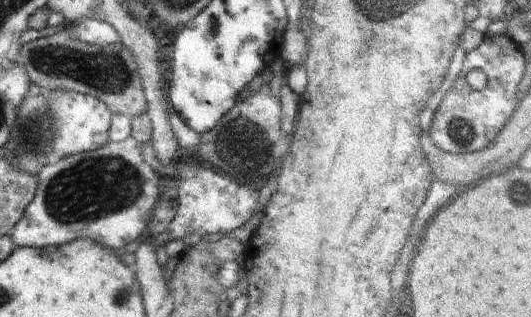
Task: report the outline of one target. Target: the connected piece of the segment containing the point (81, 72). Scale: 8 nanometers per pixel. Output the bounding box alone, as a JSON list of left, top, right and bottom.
[20,28,147,117]

